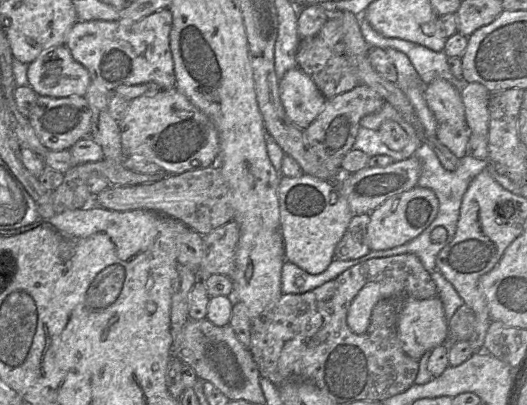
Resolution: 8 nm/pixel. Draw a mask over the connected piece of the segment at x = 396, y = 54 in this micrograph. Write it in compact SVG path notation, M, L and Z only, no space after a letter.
M388 48L385 51L397 71L396 85L409 99L417 117L424 126L426 137L437 138L438 122L426 103L426 85L403 52L393 48Z

